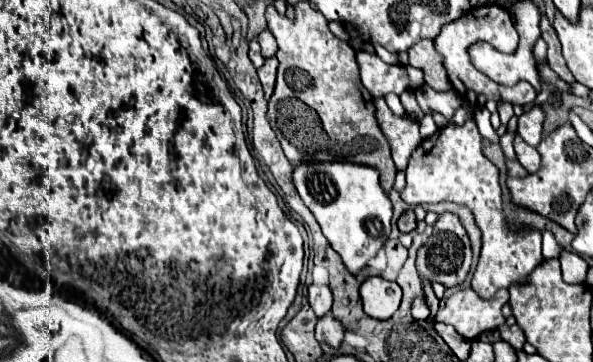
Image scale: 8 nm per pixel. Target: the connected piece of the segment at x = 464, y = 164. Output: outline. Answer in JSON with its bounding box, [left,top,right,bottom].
[401,116,543,298]

